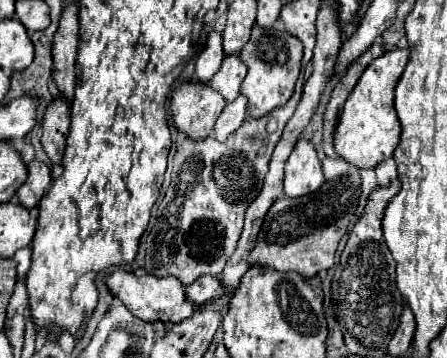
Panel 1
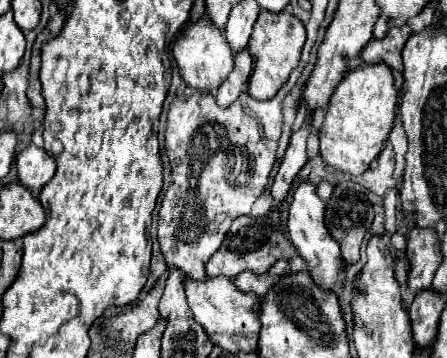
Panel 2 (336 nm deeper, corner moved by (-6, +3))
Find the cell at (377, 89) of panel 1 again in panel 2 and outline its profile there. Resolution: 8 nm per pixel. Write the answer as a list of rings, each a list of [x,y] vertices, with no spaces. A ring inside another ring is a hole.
[[[358,64],[356,70],[352,70],[344,76],[344,80],[336,86],[336,90],[330,98],[328,112],[326,112],[326,118],[324,118],[322,128],[320,128],[322,160],[328,166],[332,166],[340,172],[346,172],[350,176],[364,174],[370,168],[370,162],[378,158],[382,144],[386,142],[386,138],[394,126],[396,102],[398,102],[398,88],[396,88],[396,82],[392,76],[392,68],[386,64]]]

